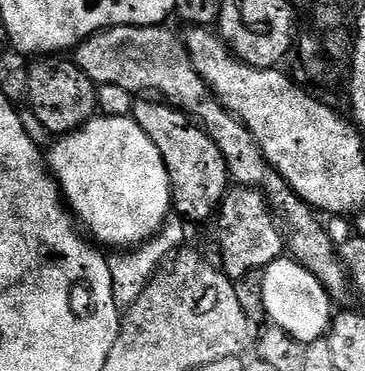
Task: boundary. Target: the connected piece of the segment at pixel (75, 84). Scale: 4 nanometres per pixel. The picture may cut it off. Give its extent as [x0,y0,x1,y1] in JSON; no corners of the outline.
[27,57,97,137]

